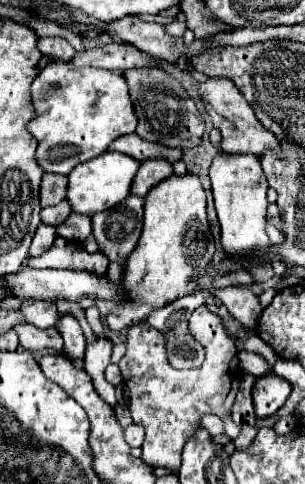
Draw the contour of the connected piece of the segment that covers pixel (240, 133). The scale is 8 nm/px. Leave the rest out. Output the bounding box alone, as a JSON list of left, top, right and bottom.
[199,79,279,155]

